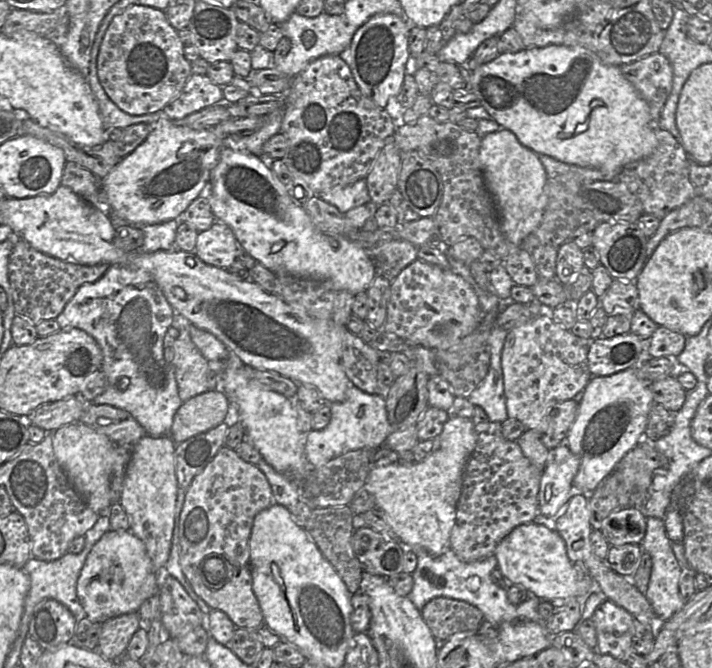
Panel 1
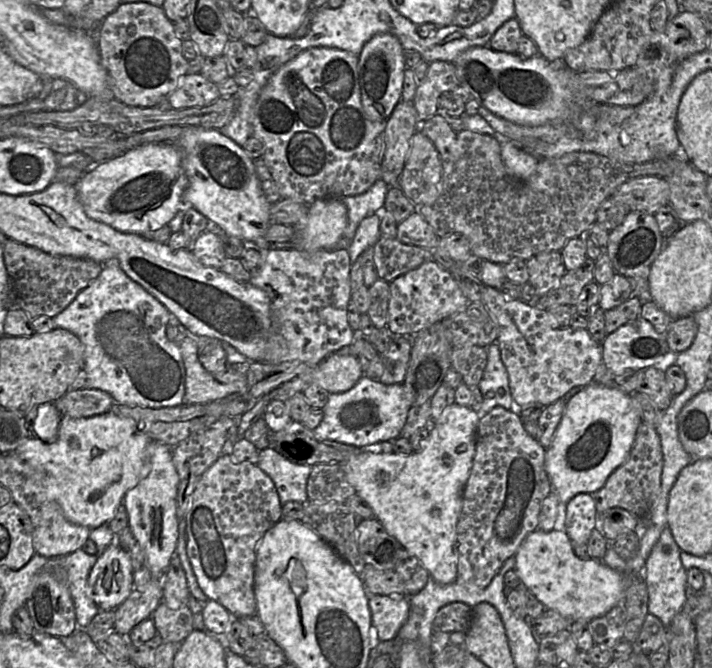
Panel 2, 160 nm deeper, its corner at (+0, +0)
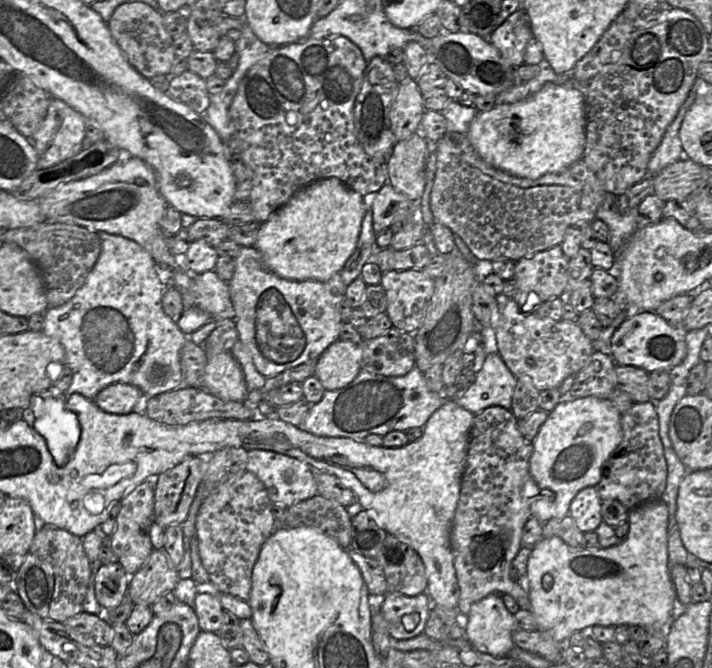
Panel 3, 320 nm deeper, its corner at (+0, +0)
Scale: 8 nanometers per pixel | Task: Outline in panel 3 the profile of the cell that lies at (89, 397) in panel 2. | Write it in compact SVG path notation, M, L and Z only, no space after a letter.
M113 383L101 390L93 399L103 411L112 414L131 413L135 405L143 400L143 394L135 386L125 383Z

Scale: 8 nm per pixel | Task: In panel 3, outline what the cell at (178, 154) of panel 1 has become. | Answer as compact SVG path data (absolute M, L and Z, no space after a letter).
M125 155L120 161L98 174L59 185L40 197L38 202L46 219L44 222L74 224L95 232L126 237L137 242L153 257L165 283L173 285L178 290L187 290L194 284L198 274L182 263L183 256L172 255L160 237L159 223L168 204L158 190L154 170L142 159Z

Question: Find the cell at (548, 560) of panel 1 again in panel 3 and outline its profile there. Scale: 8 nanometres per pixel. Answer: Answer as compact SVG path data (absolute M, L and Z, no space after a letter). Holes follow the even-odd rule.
M661 499L651 500L642 503L629 511L628 522L629 532L625 539L620 544L608 548L574 548L566 544L560 537L552 536L550 538L543 538L538 541L531 548L531 553L527 562L526 576L529 581L529 610L533 613L538 625L538 630L549 631L553 639L561 645L566 645L568 638L576 631L591 630L594 626L613 626L619 625L638 625L647 630L662 630L665 632L665 650L666 650L666 629L669 628L673 622L673 610L675 601L677 600L676 591L670 576L670 568L668 563L668 507ZM545 574L550 574L553 578L552 587L545 590L542 586L542 577Z

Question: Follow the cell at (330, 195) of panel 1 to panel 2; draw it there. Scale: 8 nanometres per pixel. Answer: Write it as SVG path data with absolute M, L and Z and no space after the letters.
M381 179L377 180L364 193L340 197L347 208L348 224L344 231L345 239L353 240L361 221L383 210L389 186Z

